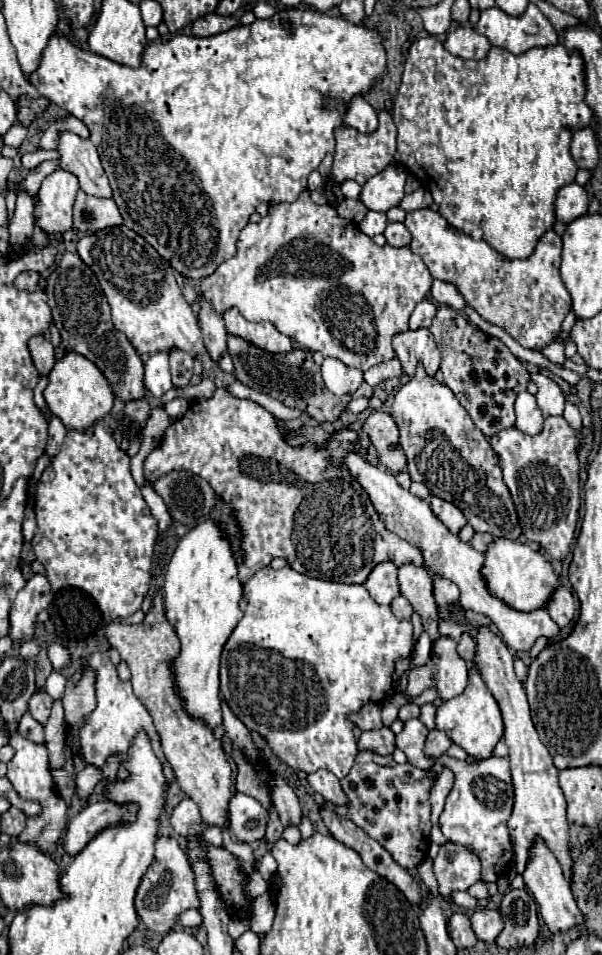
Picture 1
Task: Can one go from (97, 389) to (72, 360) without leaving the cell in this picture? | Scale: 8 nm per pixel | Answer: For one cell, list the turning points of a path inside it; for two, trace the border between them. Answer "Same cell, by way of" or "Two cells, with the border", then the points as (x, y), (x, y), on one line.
Same cell, by way of (83, 372)

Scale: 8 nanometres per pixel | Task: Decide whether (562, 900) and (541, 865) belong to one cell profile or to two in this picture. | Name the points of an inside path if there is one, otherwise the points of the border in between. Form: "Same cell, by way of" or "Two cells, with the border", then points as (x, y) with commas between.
Same cell, by way of (550, 884)

